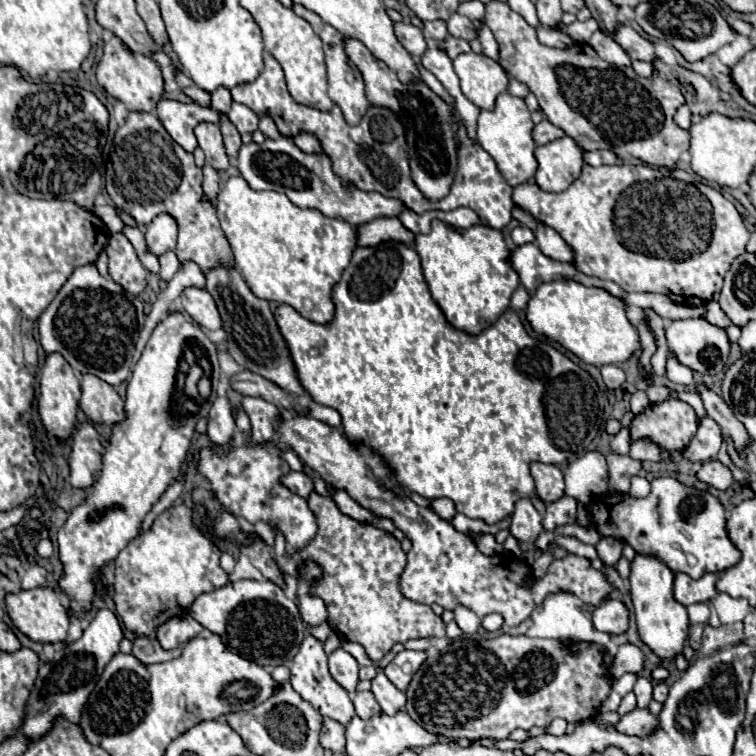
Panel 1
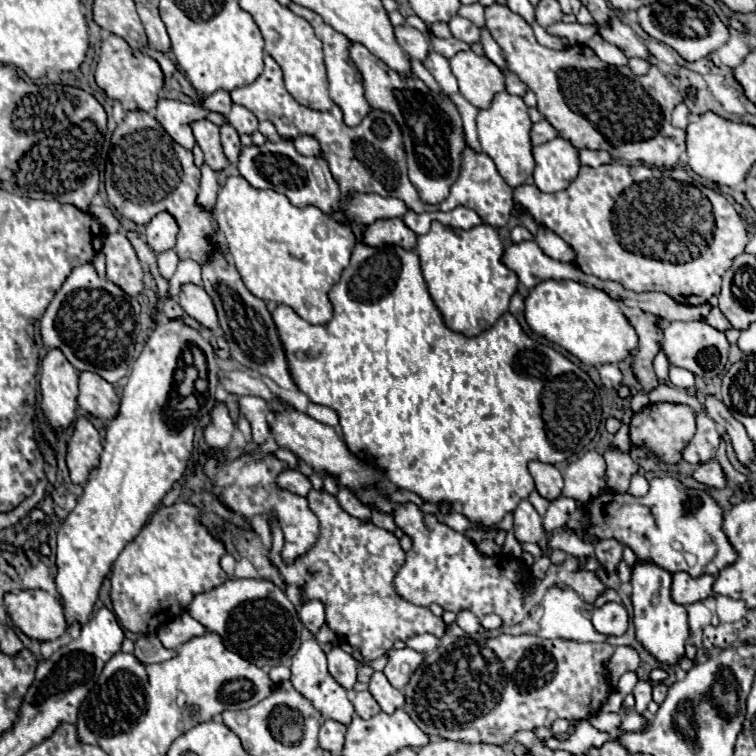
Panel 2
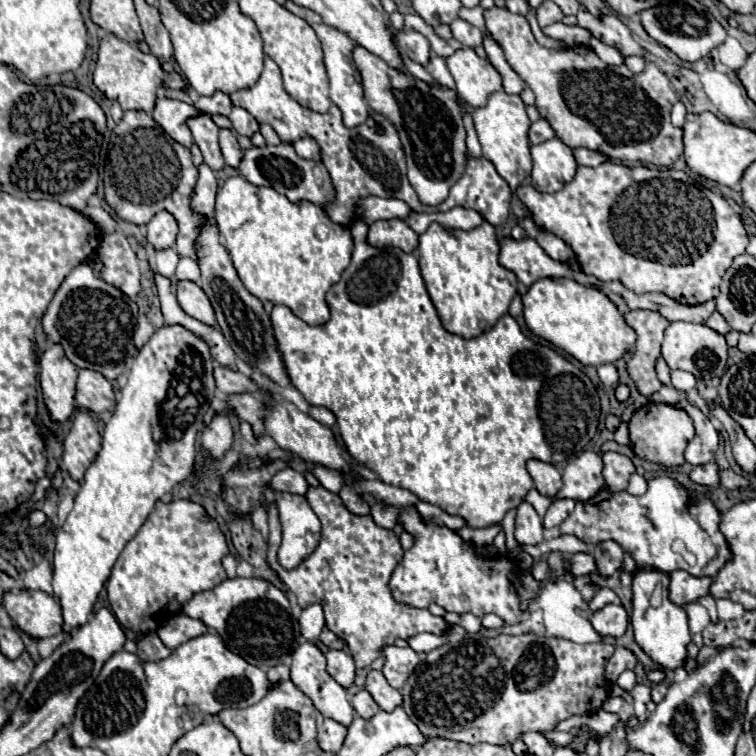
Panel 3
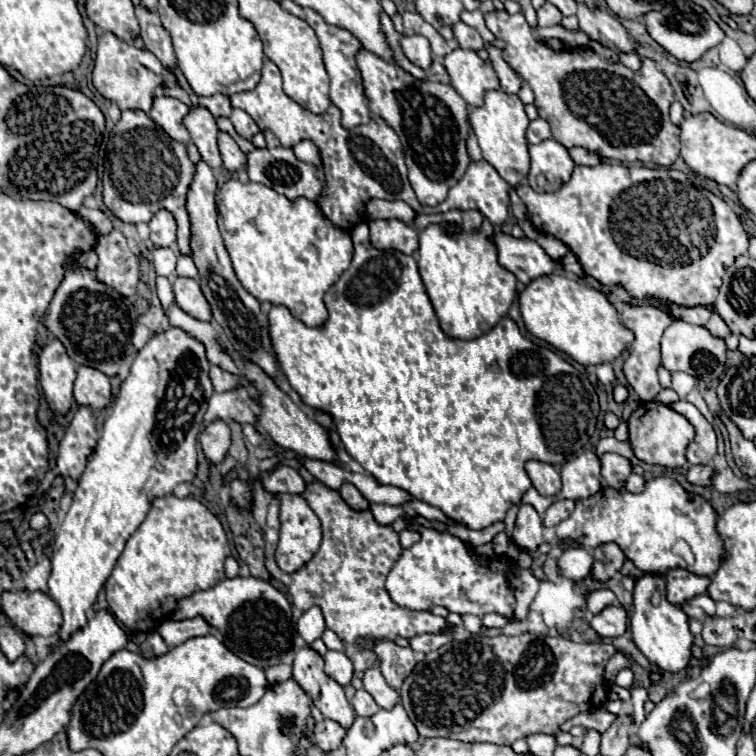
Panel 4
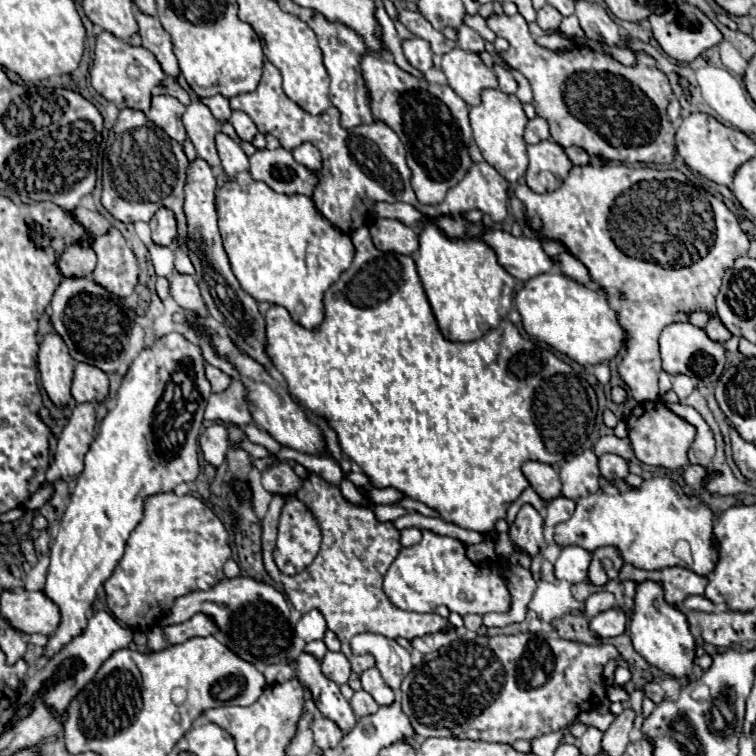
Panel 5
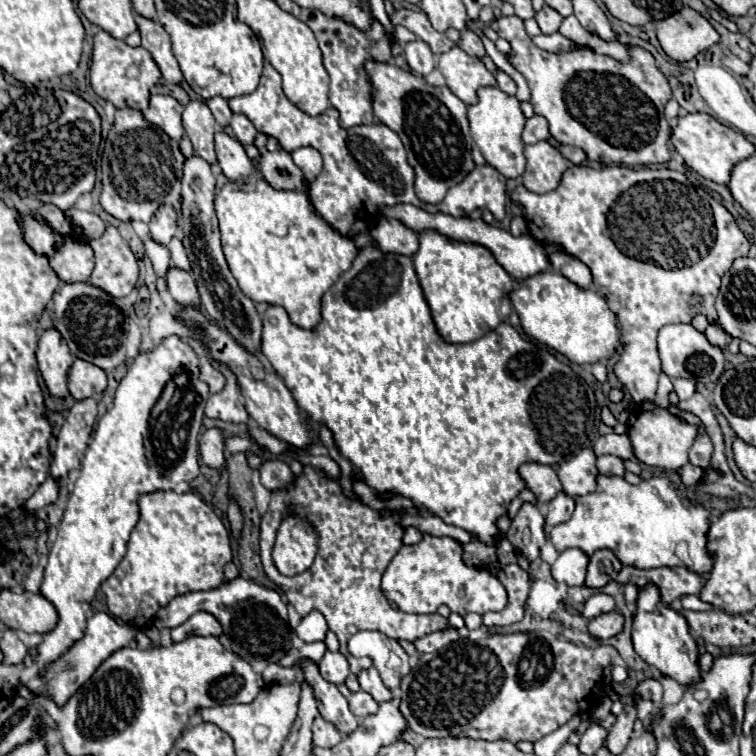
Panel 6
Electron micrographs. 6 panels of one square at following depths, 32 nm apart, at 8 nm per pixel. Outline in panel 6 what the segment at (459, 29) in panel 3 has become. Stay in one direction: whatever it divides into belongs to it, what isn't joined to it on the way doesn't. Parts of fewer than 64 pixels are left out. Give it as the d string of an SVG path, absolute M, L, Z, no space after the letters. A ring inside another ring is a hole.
M470 28L462 30L462 42L460 42L460 48L462 48L466 54L474 56L474 58L484 58L484 56L486 56L486 50L484 50L482 40L480 40Z

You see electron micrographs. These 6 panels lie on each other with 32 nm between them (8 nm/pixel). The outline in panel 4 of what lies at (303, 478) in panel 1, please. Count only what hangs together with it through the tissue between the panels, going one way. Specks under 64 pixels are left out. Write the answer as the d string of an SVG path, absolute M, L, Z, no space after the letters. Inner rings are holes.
M286 464L264 474L262 484L264 484L264 490L268 490L270 494L284 494L284 492L300 494L304 490L304 480L300 478L300 474Z

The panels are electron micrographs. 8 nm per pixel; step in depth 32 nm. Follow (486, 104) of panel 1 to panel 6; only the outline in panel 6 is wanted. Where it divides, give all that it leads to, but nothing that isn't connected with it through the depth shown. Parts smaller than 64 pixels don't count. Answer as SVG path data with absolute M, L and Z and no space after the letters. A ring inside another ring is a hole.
M452 46L448 52L440 54L438 70L442 72L446 86L464 102L476 102L476 88L496 86L494 74L486 70L482 60L468 56L462 48Z

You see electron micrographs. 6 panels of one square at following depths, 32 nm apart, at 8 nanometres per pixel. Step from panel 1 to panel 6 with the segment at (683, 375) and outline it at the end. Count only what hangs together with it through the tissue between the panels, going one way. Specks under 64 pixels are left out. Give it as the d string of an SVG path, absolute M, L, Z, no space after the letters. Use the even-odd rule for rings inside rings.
M672 380L674 382L674 392L678 394L680 400L688 400L694 394L694 380Z

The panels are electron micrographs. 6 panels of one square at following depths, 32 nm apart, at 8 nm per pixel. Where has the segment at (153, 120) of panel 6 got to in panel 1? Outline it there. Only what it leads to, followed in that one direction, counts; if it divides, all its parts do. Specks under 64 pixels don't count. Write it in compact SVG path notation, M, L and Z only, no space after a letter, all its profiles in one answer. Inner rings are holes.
M162 98L156 108L158 120L164 124L166 132L186 150L194 152L196 136L194 136L194 126L200 120L220 120L220 114L216 110L204 108L196 102L192 104L182 104L178 100L166 100Z

